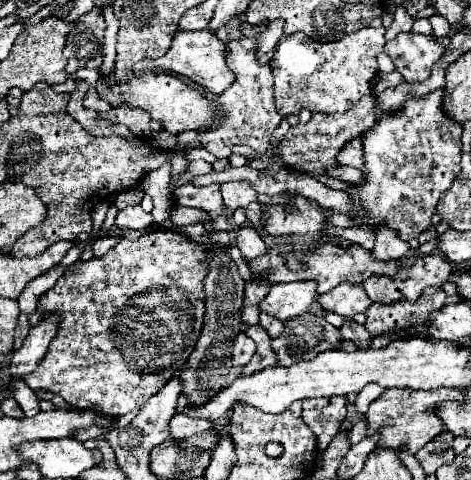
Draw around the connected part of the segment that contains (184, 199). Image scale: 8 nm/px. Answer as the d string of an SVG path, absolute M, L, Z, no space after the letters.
M212 184L206 187L194 187L194 185L182 185L172 191L172 197L180 205L198 207L204 211L210 211L210 217L214 221L216 231L228 231L228 219L223 209L223 199L220 193L220 185Z

